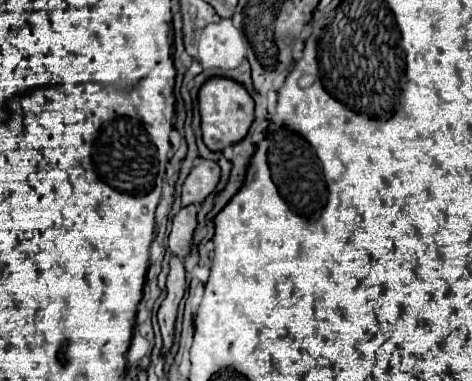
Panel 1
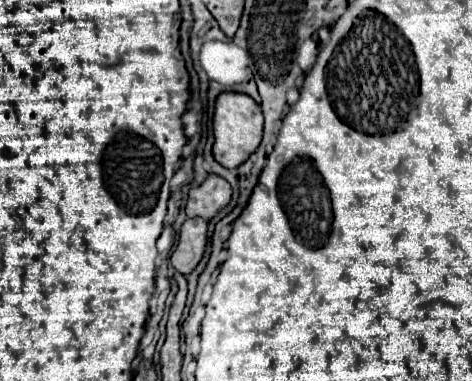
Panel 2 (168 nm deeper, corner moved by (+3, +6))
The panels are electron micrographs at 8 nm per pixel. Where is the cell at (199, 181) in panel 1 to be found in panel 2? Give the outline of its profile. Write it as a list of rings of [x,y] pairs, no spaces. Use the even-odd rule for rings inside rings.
[[[208,174],[200,186],[190,188],[188,202],[186,202],[186,214],[202,216],[210,220],[222,206],[228,204],[230,196],[232,196],[230,184],[222,176]]]

